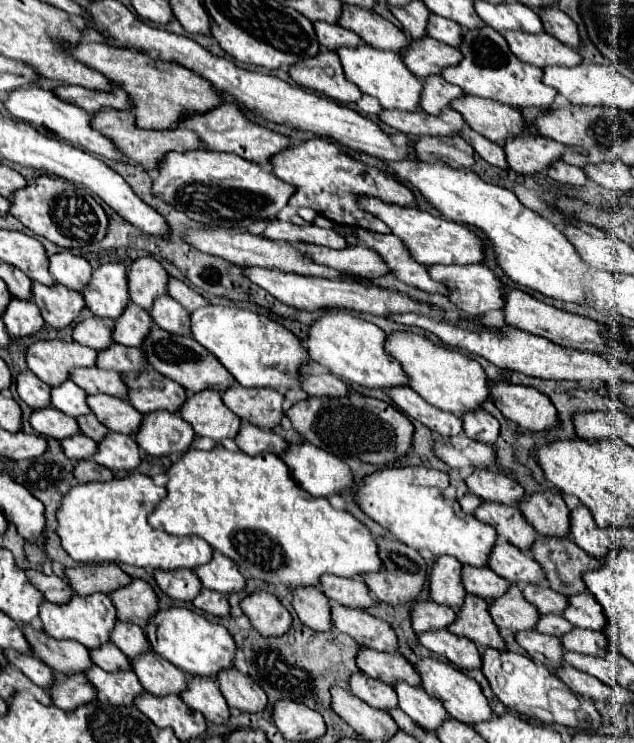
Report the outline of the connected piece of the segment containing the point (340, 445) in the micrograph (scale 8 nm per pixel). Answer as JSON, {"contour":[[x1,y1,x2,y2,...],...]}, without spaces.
{"contour":[[351,393,345,397,309,397,291,405,285,411,285,417,291,421,293,429,309,443,337,455,337,457,353,457,363,463,373,463,377,467,391,465,399,455,407,455,413,451,411,421,391,407,385,401,365,397,361,393]]}

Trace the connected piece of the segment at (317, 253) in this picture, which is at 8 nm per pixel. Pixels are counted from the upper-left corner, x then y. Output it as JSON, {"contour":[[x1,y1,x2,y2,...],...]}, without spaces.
{"contour":[[299,243,297,249,301,249,305,255,309,255,319,265,327,265,327,267,341,269,341,271,351,271,363,279,375,279,375,277,383,277,391,273,389,267,385,267,385,261,375,251,369,251,369,247,349,245,347,249,335,251,327,247]]}

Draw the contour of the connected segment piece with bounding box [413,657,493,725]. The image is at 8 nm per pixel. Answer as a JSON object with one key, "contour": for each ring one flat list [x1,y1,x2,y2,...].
{"contour":[[425,657,425,659,419,659,413,667,415,667,415,671,421,677,421,687,429,695,437,697,443,703,445,711,449,711,451,717,455,717,455,719,459,719,461,723,467,723,467,725,475,725,479,721,485,721,485,719,491,719,493,717,493,711,489,707,489,701,481,693,481,687,477,685,477,681,471,679,471,677,467,677,463,671,455,669,451,663]]}

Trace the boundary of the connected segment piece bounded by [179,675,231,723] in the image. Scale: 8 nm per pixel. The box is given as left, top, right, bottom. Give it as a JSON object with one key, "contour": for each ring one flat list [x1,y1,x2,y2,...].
{"contour":[[193,675,187,681,187,689,179,695,191,709,203,713,207,721,213,723,227,723,229,721,229,707,223,699,215,679,197,679]]}

